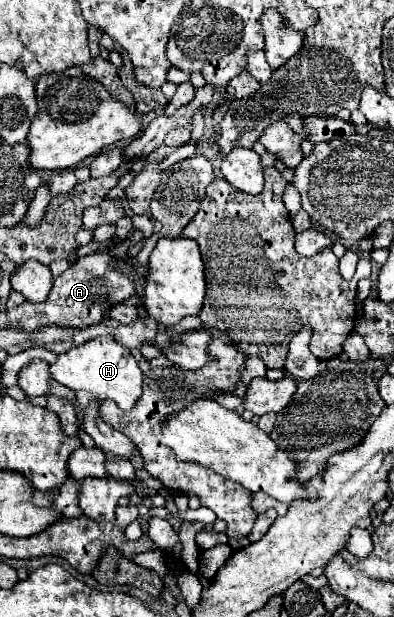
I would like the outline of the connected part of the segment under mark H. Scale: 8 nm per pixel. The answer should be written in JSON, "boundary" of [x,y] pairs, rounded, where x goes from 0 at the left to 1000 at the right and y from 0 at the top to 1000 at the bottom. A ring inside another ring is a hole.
{"boundary":[[[279,541],[234,548],[228,554],[213,554],[152,574],[147,583],[127,593],[127,606],[142,619],[162,622],[178,632],[218,632],[234,635],[249,648],[289,648],[310,665],[330,665],[345,655],[365,622],[365,606],[335,571],[299,558],[299,551],[289,551],[289,545]]]}

